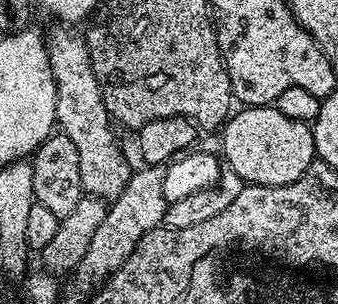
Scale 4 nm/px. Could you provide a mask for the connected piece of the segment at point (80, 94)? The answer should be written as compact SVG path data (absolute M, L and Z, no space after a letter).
M64 26L56 27L60 28L46 36L50 70L56 83L56 123L59 131L70 138L70 142L74 142L74 147L78 149L78 170L82 174L85 193L92 197L107 198L109 201L116 200L132 177L133 165L128 165L128 160L116 141L117 129L104 105L87 43L72 33L75 31Z

